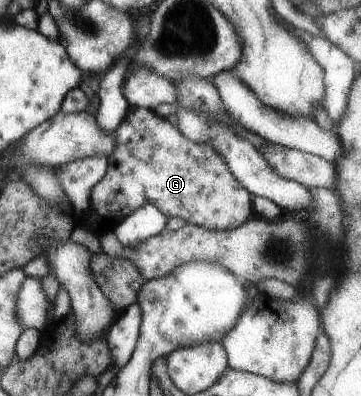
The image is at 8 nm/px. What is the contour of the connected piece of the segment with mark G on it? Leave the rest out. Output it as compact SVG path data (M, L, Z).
M129 106L114 135L116 147L106 158L105 174L91 187L87 214L76 219L76 225L91 230L100 238L143 203L153 203L167 218L179 217L189 225L211 230L234 229L249 218L252 196L233 178L222 156L208 144L195 144L187 140L176 125L155 111Z

